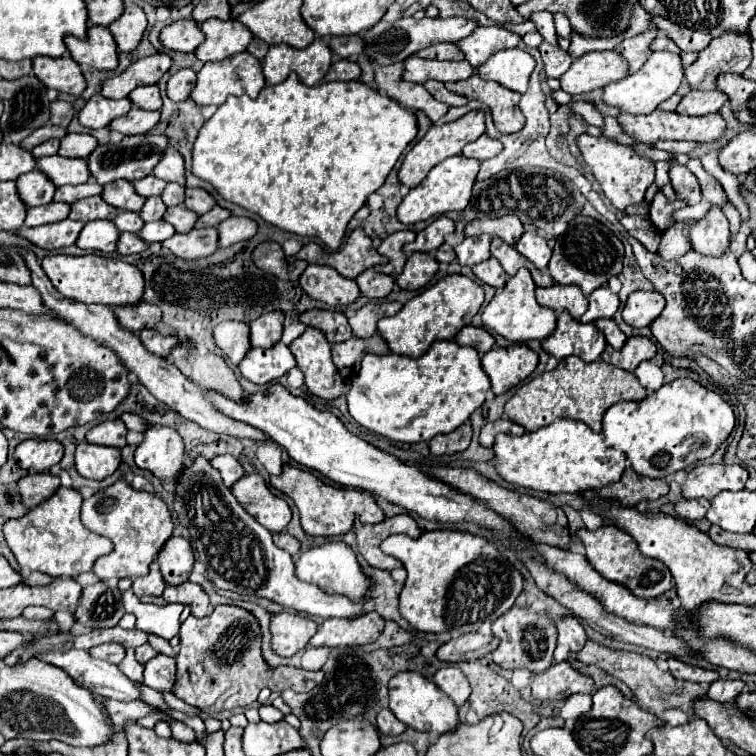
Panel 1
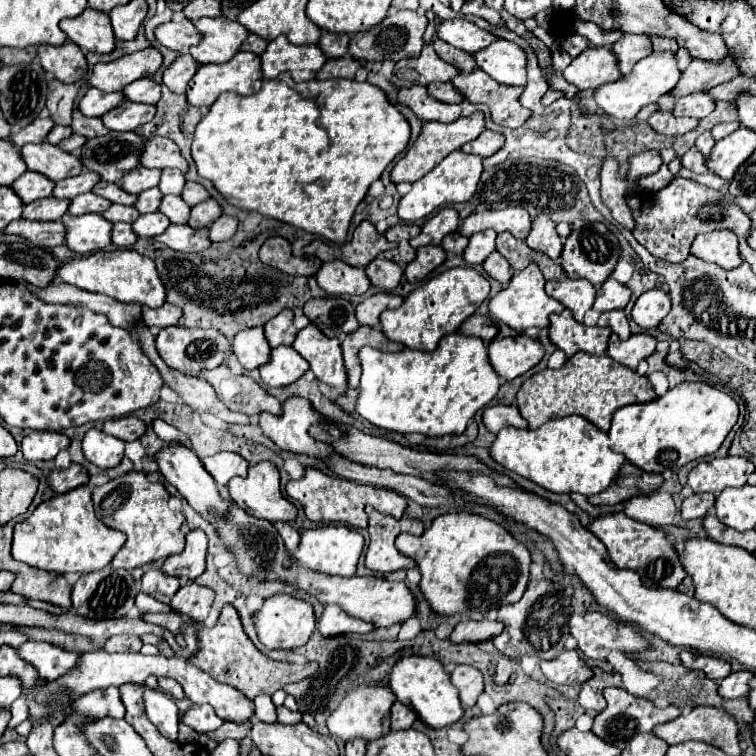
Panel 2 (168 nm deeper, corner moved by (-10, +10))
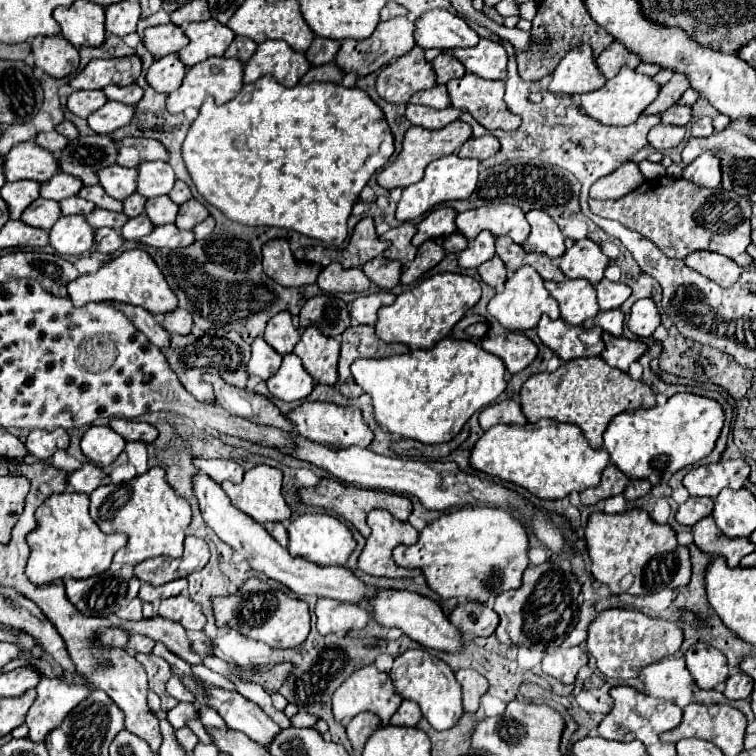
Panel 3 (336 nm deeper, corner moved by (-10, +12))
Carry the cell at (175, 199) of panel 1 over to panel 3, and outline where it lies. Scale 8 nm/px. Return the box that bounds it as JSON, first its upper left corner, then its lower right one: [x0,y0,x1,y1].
[137,162,175,198]

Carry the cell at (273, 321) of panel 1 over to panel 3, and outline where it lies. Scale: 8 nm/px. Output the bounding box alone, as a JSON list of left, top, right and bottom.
[265,310,299,356]

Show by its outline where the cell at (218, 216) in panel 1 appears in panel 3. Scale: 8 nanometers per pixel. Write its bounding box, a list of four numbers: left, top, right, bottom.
[177,198,209,230]

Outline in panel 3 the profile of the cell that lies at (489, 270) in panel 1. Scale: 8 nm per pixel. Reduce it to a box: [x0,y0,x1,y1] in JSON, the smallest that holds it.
[477,256,507,290]

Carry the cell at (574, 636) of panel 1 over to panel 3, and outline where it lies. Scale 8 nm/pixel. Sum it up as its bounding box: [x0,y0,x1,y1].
[587,608,683,680]

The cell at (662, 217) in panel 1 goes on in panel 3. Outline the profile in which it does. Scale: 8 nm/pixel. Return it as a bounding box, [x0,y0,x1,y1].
[589,178,753,268]

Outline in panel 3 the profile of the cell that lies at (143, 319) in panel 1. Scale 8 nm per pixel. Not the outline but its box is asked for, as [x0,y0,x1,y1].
[161,308,191,334]

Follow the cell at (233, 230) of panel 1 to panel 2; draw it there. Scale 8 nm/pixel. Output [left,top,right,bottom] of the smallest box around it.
[209,216,237,242]

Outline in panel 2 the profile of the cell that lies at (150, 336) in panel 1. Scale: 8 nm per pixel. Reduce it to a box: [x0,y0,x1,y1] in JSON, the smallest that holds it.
[157,326,229,376]

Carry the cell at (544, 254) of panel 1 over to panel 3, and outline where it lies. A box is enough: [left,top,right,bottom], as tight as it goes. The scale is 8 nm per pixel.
[523,210,565,260]

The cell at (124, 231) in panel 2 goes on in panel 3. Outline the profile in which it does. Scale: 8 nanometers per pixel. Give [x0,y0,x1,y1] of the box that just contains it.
[95,228,123,254]

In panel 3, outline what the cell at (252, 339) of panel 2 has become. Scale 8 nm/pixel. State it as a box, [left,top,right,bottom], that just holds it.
[247,336,281,380]

